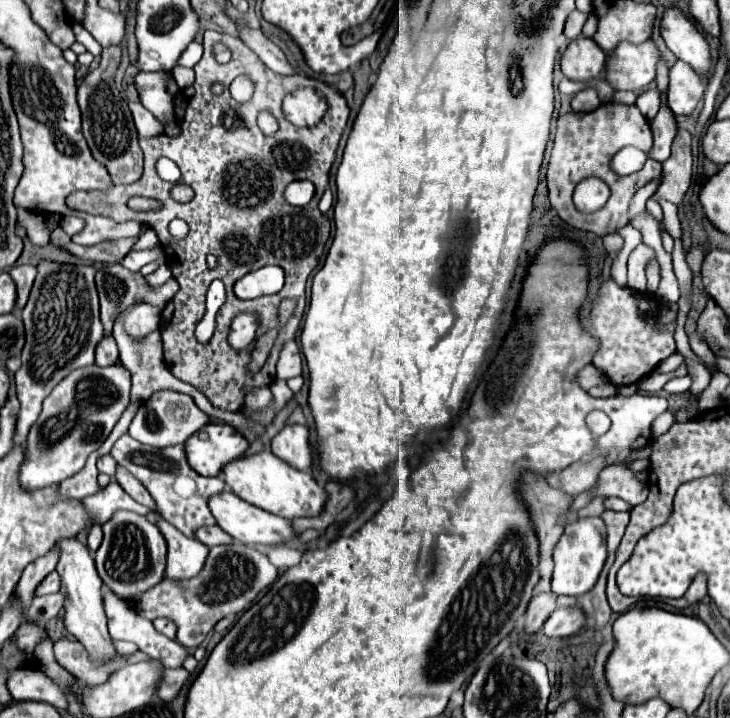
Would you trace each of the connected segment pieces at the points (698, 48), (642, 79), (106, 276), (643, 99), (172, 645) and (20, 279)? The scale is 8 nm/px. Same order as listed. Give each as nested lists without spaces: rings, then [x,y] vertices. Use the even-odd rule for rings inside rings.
[[[666,8],[660,18],[660,36],[664,38],[666,46],[678,56],[678,60],[690,64],[696,74],[710,76],[712,62],[708,42],[684,16],[684,12],[678,8]]]
[[[652,40],[642,44],[622,42],[606,66],[606,80],[614,90],[640,90],[656,78],[658,46]]]
[[[102,268],[96,274],[96,286],[98,286],[98,296],[100,296],[100,320],[104,326],[104,332],[112,332],[112,324],[116,316],[128,308],[132,302],[148,302],[163,310],[167,302],[171,300],[179,290],[179,284],[175,278],[170,278],[164,286],[158,288],[150,287],[144,282],[142,274],[134,274],[126,268]]]
[[[652,88],[652,90],[642,92],[642,94],[638,96],[638,100],[636,100],[636,106],[640,108],[640,112],[642,112],[648,120],[652,120],[652,118],[656,116],[658,108],[660,108],[660,92],[658,92],[658,88]]]
[[[104,588],[102,592],[104,592],[104,594],[102,594],[104,610],[106,610],[106,616],[108,616],[108,630],[110,630],[110,636],[112,636],[114,640],[130,640],[130,642],[138,644],[138,648],[140,648],[142,652],[146,652],[148,656],[158,658],[166,668],[182,668],[184,660],[190,656],[188,650],[186,650],[182,644],[178,644],[176,640],[170,640],[170,638],[166,638],[164,634],[156,632],[156,628],[152,626],[150,620],[138,616],[138,614],[134,612],[134,608],[130,608],[130,604],[128,604],[126,600],[118,598],[118,596],[116,596],[114,592],[110,592],[108,588]]]
[[[14,266],[10,270],[10,276],[16,282],[16,290],[18,290],[18,300],[16,300],[16,306],[14,306],[14,312],[18,312],[26,306],[32,282],[36,278],[36,268],[34,266]]]

